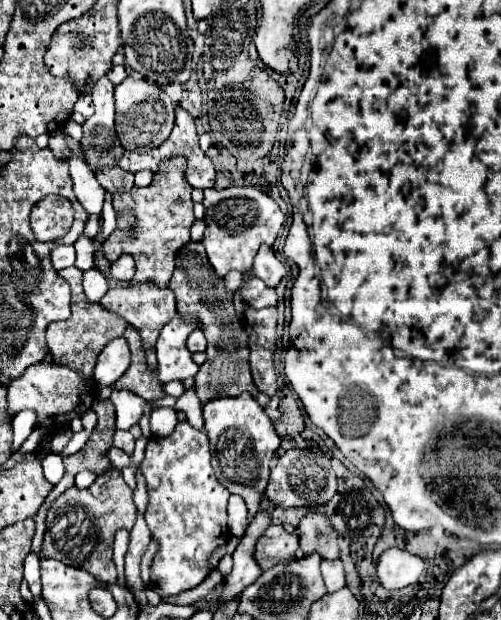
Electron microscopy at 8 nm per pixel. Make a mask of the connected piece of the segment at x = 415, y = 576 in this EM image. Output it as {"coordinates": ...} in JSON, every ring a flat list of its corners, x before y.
{"coordinates":[[389,548,379,556,377,582,385,590,401,590,415,584,425,570,425,562,407,550]]}

